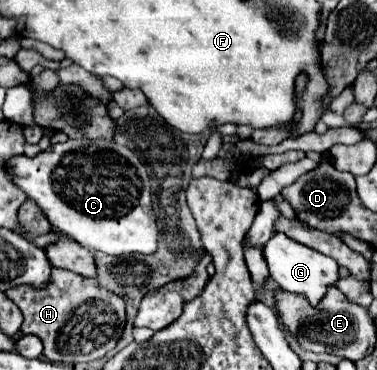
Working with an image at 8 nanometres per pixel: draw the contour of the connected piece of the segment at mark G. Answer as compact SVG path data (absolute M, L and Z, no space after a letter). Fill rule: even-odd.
M275 233L265 243L265 261L269 265L271 277L277 281L277 285L283 291L307 295L307 301L311 305L317 305L325 297L327 289L339 281L339 273L337 273L339 265L335 259L331 259L319 251L311 251L309 247L303 247L301 243L287 239L283 233Z

